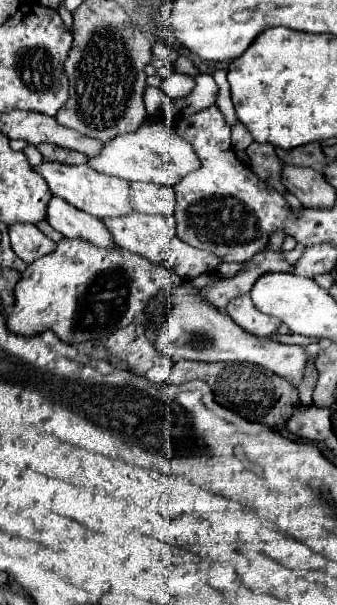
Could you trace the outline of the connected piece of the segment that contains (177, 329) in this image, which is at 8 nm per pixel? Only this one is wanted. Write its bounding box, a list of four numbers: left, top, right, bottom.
[149,282,311,386]

